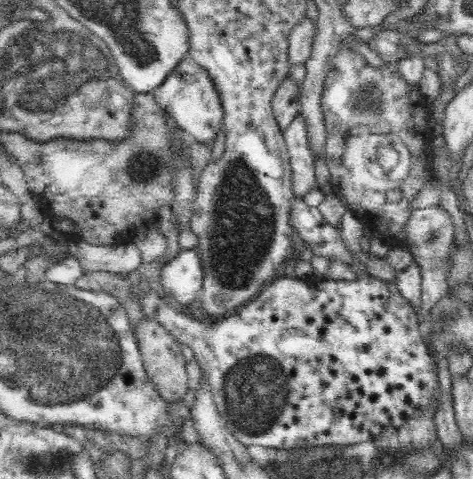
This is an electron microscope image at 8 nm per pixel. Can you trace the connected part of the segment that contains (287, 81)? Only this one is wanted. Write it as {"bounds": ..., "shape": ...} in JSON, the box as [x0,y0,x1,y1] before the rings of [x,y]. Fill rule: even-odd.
{"bounds":[272,76,300,132],"shape":[[[287,76],[275,91],[272,100],[272,112],[276,116],[277,126],[283,132],[297,115],[300,115],[300,88]]]}

